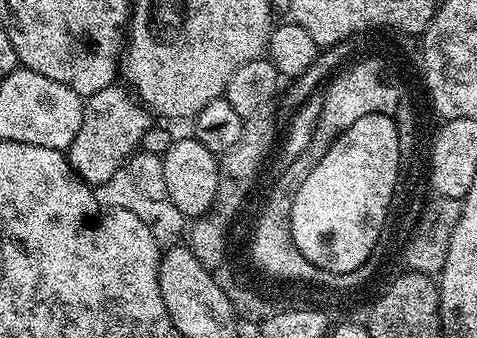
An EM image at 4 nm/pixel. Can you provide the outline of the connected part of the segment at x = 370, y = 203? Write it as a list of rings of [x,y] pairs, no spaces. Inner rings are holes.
[[[369,114],[358,122],[353,122],[329,146],[329,154],[317,162],[313,174],[305,178],[297,198],[293,198],[291,211],[291,229],[293,242],[313,266],[326,272],[345,274],[355,271],[372,253],[376,251],[375,243],[383,232],[383,223],[387,220],[387,211],[391,208],[391,199],[397,192],[399,178],[398,126],[391,116]]]

